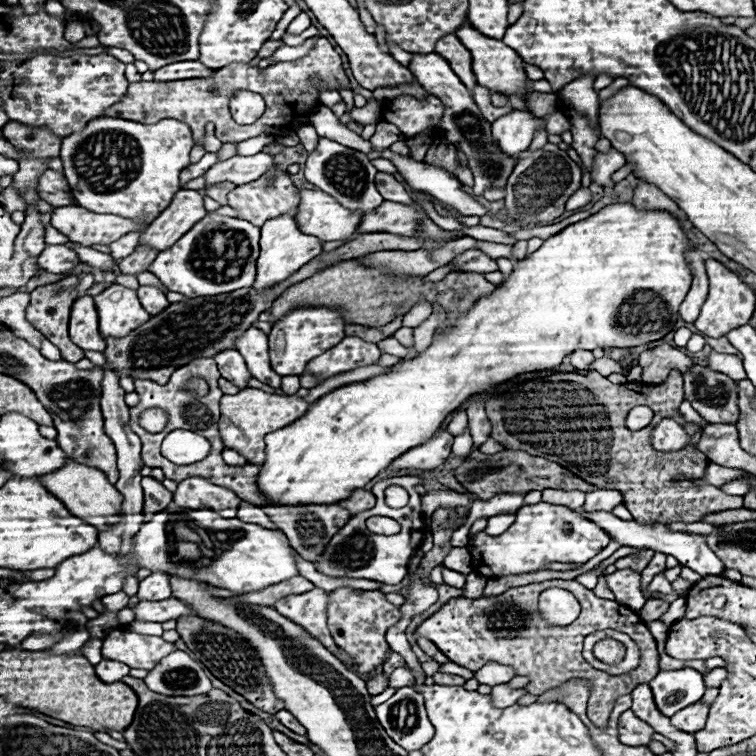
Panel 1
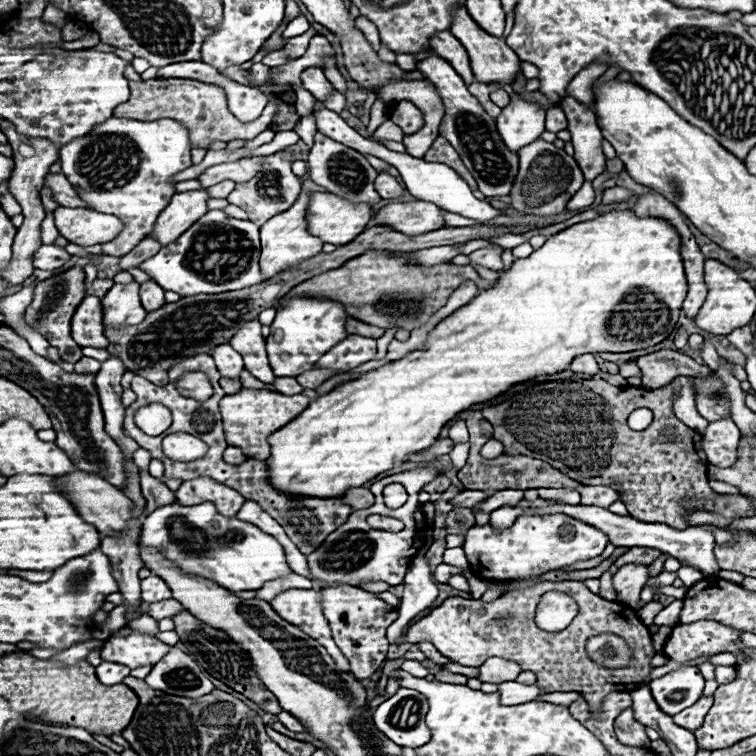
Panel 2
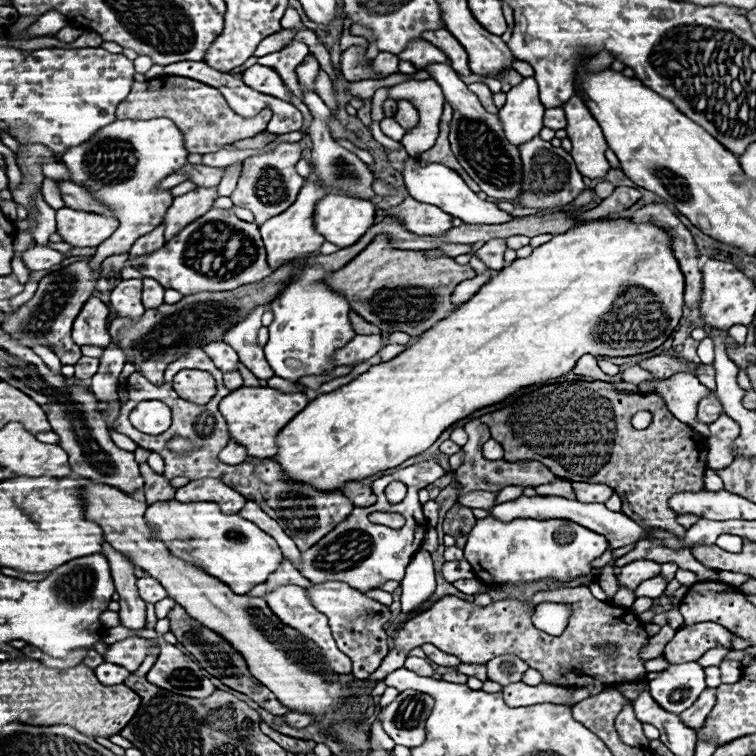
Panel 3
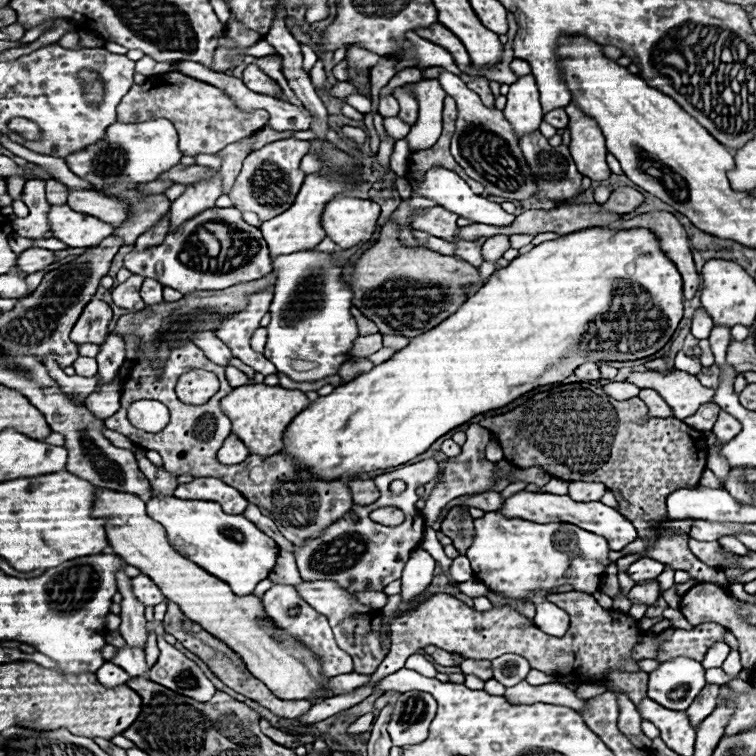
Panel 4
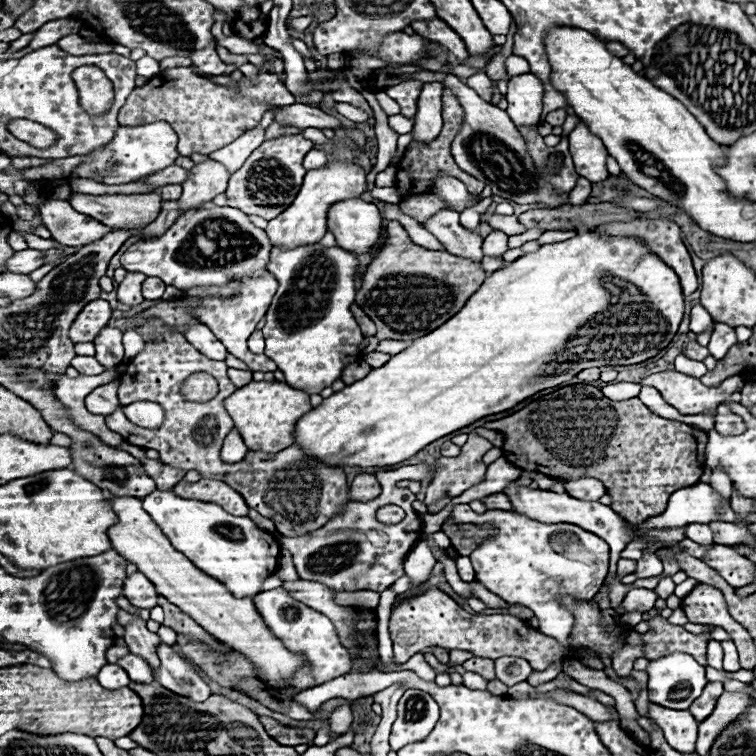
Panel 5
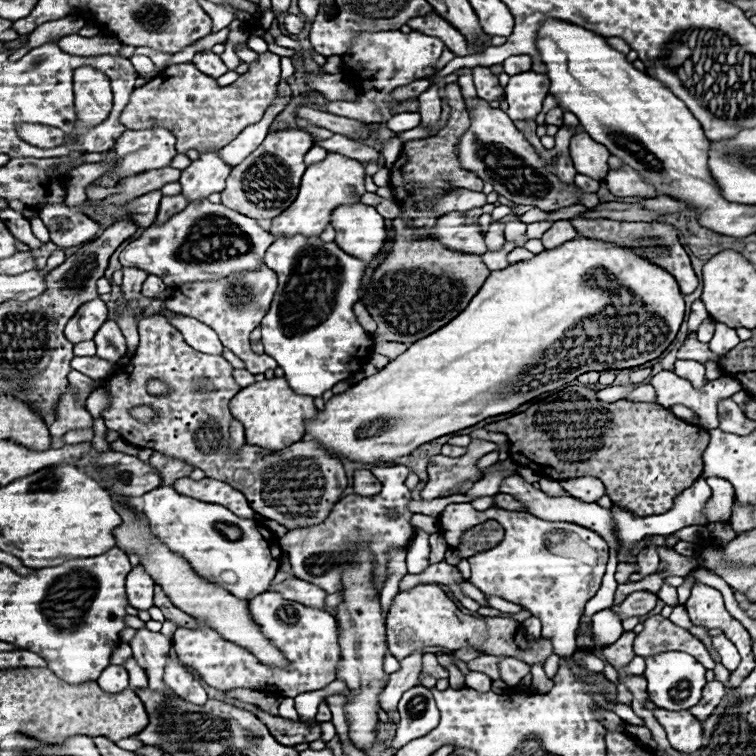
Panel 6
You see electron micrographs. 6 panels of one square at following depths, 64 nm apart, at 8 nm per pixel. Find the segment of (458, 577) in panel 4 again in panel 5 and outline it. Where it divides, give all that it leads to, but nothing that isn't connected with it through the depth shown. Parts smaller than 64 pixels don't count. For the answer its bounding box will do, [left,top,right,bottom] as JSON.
[456,556,474,582]

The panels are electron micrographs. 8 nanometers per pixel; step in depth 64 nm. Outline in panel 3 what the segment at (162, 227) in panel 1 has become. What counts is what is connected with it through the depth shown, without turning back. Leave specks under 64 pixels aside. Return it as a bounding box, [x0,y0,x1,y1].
[164,186,218,240]

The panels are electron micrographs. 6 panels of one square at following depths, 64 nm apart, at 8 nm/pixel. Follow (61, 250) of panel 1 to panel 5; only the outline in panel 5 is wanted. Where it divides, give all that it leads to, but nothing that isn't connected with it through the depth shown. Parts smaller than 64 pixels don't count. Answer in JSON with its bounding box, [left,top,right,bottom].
[6,248,44,272]

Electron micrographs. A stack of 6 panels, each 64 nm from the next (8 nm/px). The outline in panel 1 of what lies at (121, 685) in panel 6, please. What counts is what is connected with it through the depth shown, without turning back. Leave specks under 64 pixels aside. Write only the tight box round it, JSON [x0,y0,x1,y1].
[96,660,130,684]

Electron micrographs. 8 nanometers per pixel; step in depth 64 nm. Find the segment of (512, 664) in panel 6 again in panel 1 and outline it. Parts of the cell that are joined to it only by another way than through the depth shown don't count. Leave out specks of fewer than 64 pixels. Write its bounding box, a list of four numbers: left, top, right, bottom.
[474,662,516,686]

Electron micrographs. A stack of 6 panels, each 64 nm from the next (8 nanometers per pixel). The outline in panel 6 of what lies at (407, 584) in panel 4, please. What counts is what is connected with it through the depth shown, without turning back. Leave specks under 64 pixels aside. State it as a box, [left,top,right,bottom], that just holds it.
[406,528,430,574]

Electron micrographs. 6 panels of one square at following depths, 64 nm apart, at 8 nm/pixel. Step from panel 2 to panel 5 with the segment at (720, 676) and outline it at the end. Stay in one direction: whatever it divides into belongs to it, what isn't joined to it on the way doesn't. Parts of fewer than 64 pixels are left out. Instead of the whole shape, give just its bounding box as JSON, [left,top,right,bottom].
[722,640,740,672]

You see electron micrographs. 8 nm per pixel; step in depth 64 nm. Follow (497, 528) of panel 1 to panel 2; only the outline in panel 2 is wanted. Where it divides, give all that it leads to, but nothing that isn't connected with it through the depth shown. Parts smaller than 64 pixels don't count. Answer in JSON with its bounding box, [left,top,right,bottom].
[490,500,720,574]

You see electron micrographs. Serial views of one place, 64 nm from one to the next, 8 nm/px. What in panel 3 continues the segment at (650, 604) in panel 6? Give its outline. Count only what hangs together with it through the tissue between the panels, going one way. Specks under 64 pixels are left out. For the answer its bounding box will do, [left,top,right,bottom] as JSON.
[634,576,666,600]

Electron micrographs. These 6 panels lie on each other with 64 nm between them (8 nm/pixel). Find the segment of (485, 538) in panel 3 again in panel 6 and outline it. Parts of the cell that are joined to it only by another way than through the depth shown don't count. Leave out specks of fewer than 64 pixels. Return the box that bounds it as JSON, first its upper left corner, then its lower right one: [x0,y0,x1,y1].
[438,504,608,654]

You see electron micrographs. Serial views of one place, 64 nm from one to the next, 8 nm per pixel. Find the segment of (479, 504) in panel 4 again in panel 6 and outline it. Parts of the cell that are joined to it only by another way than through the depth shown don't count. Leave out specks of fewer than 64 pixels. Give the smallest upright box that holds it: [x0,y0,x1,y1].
[494,494,528,512]

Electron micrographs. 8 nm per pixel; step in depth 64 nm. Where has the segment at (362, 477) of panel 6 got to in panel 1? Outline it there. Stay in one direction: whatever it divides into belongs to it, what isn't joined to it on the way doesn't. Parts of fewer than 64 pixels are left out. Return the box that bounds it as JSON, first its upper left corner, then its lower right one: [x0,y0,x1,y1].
[340,488,374,514]

